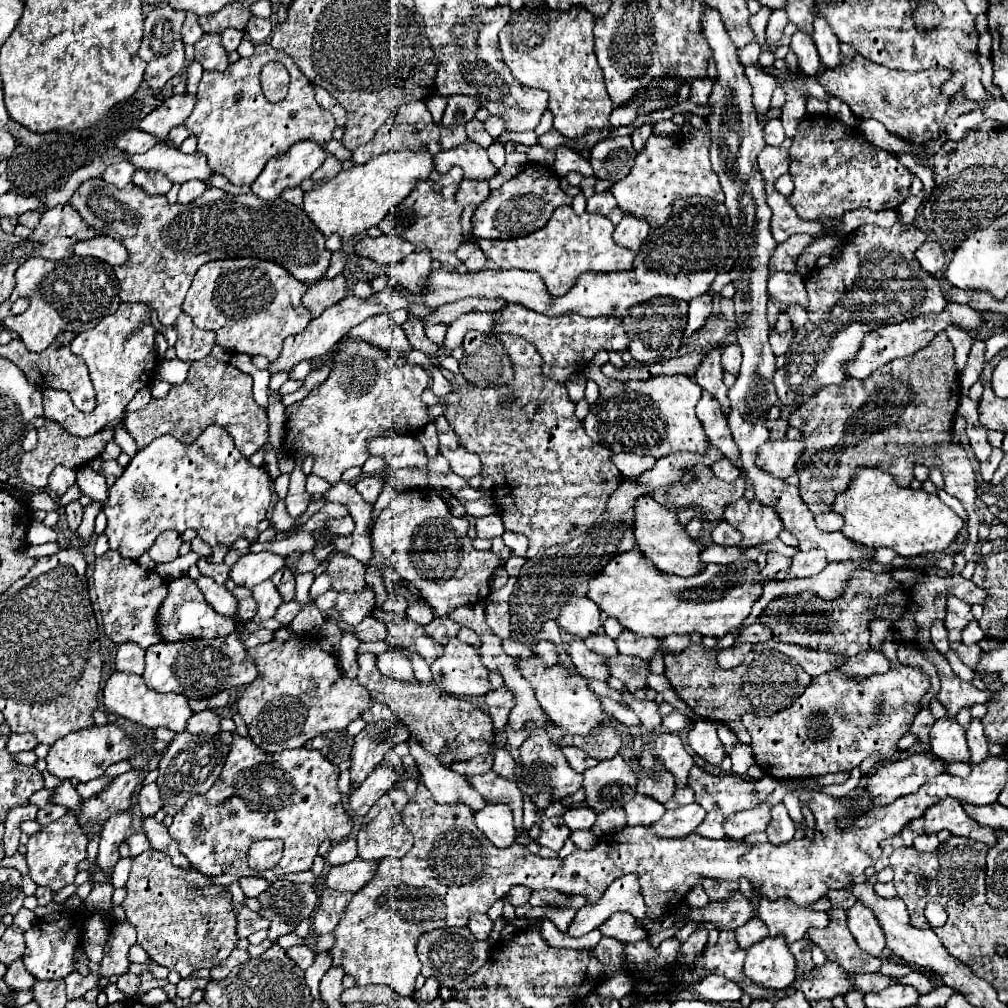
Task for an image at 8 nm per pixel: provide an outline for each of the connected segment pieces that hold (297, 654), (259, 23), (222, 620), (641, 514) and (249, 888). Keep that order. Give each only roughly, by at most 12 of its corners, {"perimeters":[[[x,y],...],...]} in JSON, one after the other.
{"perimeters":[[[310,633],[246,651],[262,751],[342,731],[374,703]],[[252,17],[246,27],[254,43],[270,39],[272,27],[268,19]],[[190,577],[172,579],[158,611],[162,641],[212,639],[236,629]],[[650,495],[634,501],[634,537],[652,563],[696,575],[702,543],[686,537],[676,511]],[[262,877],[240,879],[246,897],[256,897],[270,885]]]}

